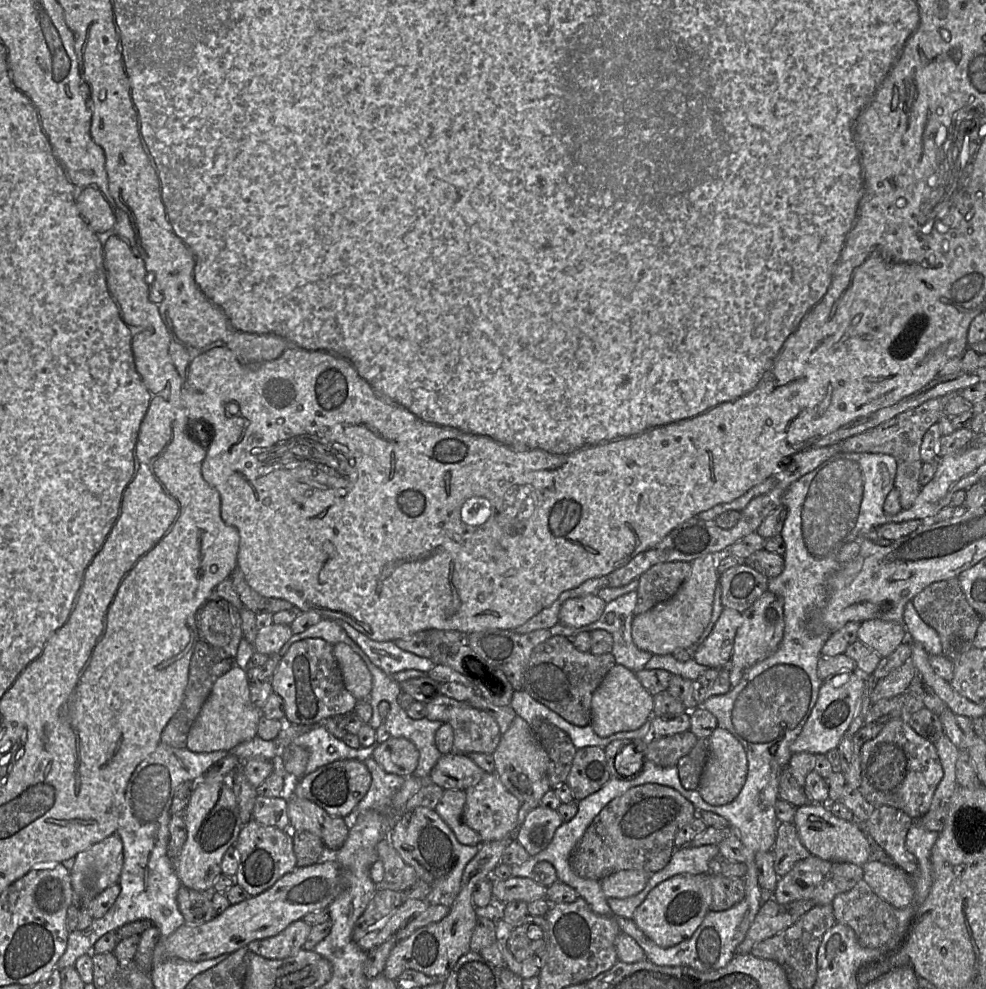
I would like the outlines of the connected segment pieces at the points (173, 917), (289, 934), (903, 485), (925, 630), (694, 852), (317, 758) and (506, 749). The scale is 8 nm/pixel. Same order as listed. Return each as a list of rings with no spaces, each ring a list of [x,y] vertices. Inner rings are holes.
[[[256,735],[251,740],[240,743],[228,751],[219,750],[201,753],[192,752],[187,747],[174,748],[160,742],[155,751],[138,764],[127,783],[124,793],[123,806],[116,830],[116,834],[120,837],[123,844],[123,866],[118,880],[121,888],[120,894],[113,906],[103,917],[93,919],[92,924],[84,930],[74,930],[69,933],[66,950],[57,962],[57,969],[74,966],[79,957],[84,954],[92,954],[93,946],[100,937],[108,932],[115,932],[130,922],[140,919],[151,920],[153,926],[160,930],[161,939],[168,937],[185,923],[177,904],[177,893],[181,883],[173,868],[172,860],[167,855],[172,799],[180,784],[187,781],[199,781],[212,765],[228,755],[236,756],[242,762],[252,758],[270,760],[273,764],[273,773],[277,773],[288,780],[288,782],[290,780],[290,775],[285,770],[281,758],[281,747],[277,745],[275,740],[266,741]]]
[[[303,920],[289,924],[279,934],[250,942],[246,948],[266,959],[284,959],[303,950],[312,926]]]
[[[958,393],[930,399],[916,408],[907,410],[892,419],[879,424],[861,434],[852,436],[840,443],[841,452],[878,453],[892,456],[897,464],[894,488],[899,491],[900,504],[903,509],[912,506],[920,492],[919,477],[922,468],[920,446],[926,431],[945,415],[945,406]]]
[[[911,601],[906,604],[904,609],[903,626],[908,641],[922,645],[929,655],[942,654],[939,635],[920,618]]]
[[[716,844],[675,849],[668,864],[658,871],[661,882],[678,874],[708,874],[710,860],[719,853]]]
[[[322,724],[306,729],[292,743],[305,748],[309,752],[305,775],[334,761],[358,760],[364,762],[371,757],[377,746],[377,743],[374,743],[369,747],[351,748],[342,739],[338,739],[329,733]]]
[[[516,716],[508,730],[501,736],[498,746],[491,755],[498,778],[519,801],[519,828],[527,814],[541,804],[542,797],[551,789],[548,779],[548,754],[535,737],[531,726],[524,719]]]

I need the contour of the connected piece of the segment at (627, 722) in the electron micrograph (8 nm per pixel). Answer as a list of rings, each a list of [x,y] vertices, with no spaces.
[[[615,664],[596,689],[591,703],[591,726],[599,737],[633,731],[641,727],[653,715],[654,696],[639,682],[635,672]]]

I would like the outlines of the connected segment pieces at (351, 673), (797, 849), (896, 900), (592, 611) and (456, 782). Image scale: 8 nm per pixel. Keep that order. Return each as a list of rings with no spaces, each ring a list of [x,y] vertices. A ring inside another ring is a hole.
[[[343,642],[333,645],[333,654],[347,691],[357,701],[367,701],[372,689],[372,675],[362,658]]]
[[[794,823],[778,824],[772,852],[774,854],[774,869],[778,877],[784,876],[798,861],[810,856],[799,839]]]
[[[871,860],[862,869],[863,881],[880,899],[896,909],[911,904],[915,894],[912,878],[901,868]]]
[[[589,594],[584,597],[566,600],[559,611],[559,624],[580,628],[596,622],[606,606],[600,597]]]
[[[442,755],[429,774],[430,780],[446,789],[465,791],[476,785],[485,774],[467,755]]]

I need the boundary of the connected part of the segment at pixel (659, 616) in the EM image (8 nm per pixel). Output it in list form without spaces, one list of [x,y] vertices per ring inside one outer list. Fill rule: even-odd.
[[[707,554],[692,561],[688,577],[670,599],[633,616],[632,640],[640,650],[652,655],[668,655],[678,649],[689,648],[700,638],[712,616],[714,593],[720,576],[717,566],[721,555]]]

